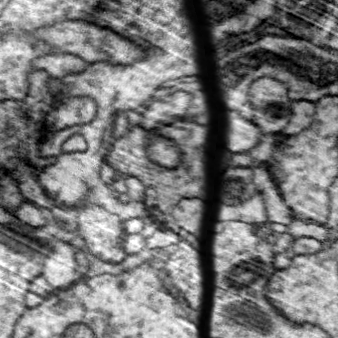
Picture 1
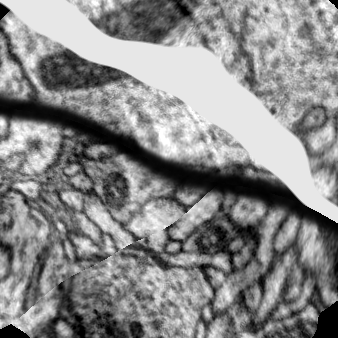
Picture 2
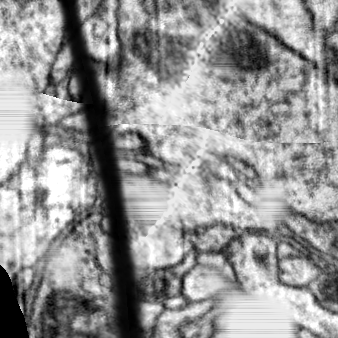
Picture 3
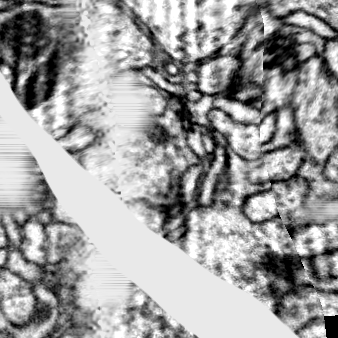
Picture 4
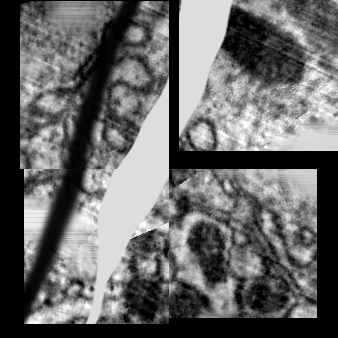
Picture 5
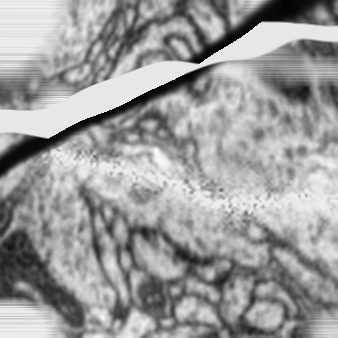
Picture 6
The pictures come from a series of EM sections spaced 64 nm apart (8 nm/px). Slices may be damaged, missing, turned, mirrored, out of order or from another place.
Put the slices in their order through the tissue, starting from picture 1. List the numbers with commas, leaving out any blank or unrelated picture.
1, 4, 6, 3, 2, 5

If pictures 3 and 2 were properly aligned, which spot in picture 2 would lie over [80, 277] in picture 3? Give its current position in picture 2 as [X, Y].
[111, 295]

